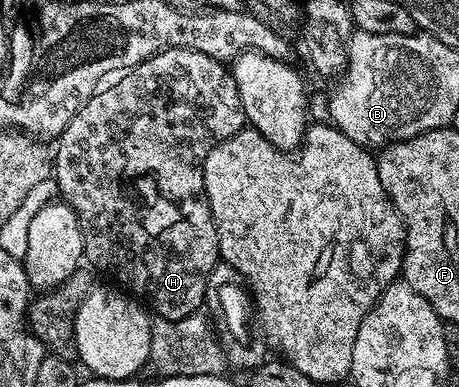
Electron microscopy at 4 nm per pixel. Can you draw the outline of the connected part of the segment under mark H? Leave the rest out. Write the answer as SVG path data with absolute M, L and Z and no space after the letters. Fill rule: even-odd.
M185 50L186 60L174 56L177 55L159 52L158 55L137 64L136 67L119 75L113 82L107 83L105 87L95 92L92 98L88 98L88 102L84 102L84 106L80 106L80 110L76 110L76 114L68 122L62 135L57 137L58 149L55 147L52 152L52 178L58 184L58 196L69 204L80 222L82 251L85 259L91 260L89 263L95 269L103 268L104 271L117 276L119 280L117 283L123 289L129 290L135 297L145 301L152 309L153 315L163 320L179 320L185 316L193 316L203 307L206 287L211 276L215 275L217 268L214 267L220 264L220 257L218 226L214 223L214 215L210 212L210 204L206 200L201 165L214 146L220 141L227 140L232 134L238 133L246 124L239 88L233 75L228 74L227 65L223 61L208 58L208 54L200 54L196 50Z

